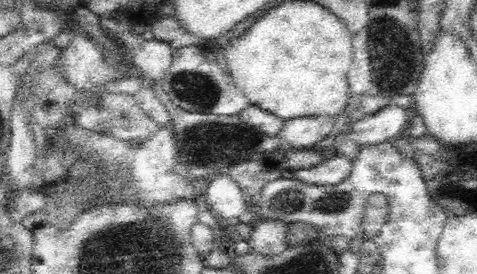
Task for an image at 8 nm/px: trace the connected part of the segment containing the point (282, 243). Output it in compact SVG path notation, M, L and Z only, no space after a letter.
M260 218L252 228L249 248L262 256L274 256L284 252L290 245L287 239L288 225L274 219Z

